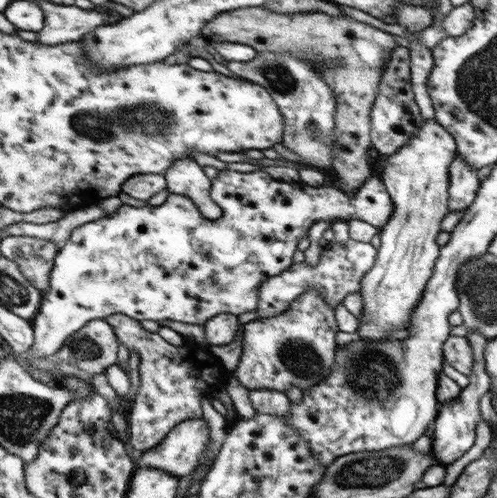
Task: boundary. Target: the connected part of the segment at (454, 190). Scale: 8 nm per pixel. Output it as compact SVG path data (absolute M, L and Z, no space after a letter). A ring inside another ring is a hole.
M458 153L449 167L449 212L459 212L469 207L475 199L481 180L476 173L478 168L468 165Z

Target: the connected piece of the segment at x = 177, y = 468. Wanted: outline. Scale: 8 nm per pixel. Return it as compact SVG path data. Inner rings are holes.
M204 418L183 421L160 445L141 453L137 468L151 466L174 476L185 477L197 468L208 436L210 428Z

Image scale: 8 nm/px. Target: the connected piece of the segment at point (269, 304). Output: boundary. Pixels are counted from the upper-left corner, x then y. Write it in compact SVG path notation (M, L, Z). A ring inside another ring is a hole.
M349 239L343 243L329 242L321 251L321 257L314 266L305 261L292 263L288 269L270 277L258 291L258 304L255 311L260 318L272 318L289 309L295 300L309 288L315 288L323 299L334 309L343 304L344 298L353 292L360 292L361 280L374 266L378 251L372 244Z

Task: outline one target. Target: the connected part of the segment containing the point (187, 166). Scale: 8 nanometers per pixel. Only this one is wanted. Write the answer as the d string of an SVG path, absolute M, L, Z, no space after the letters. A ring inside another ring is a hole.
M191 158L176 160L166 169L165 179L171 193L186 195L193 199L207 219L219 219L222 209L210 198L211 180Z

